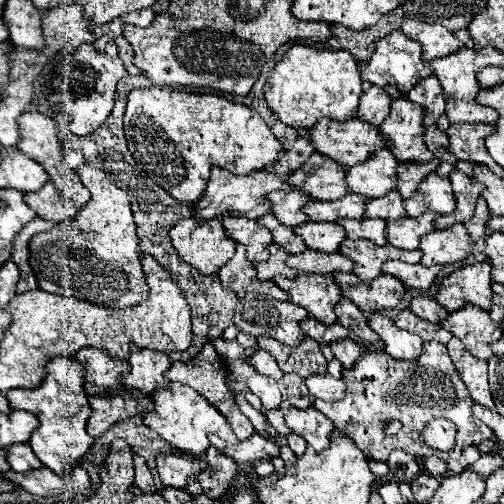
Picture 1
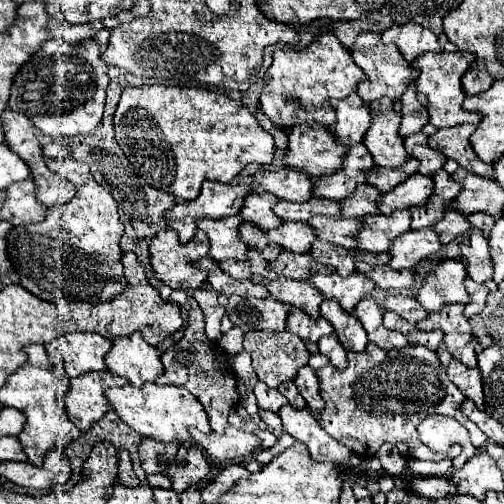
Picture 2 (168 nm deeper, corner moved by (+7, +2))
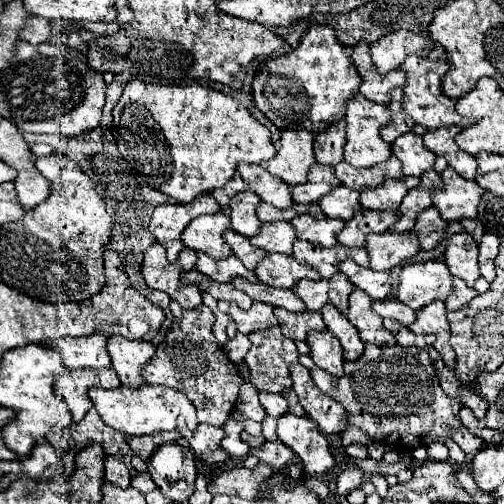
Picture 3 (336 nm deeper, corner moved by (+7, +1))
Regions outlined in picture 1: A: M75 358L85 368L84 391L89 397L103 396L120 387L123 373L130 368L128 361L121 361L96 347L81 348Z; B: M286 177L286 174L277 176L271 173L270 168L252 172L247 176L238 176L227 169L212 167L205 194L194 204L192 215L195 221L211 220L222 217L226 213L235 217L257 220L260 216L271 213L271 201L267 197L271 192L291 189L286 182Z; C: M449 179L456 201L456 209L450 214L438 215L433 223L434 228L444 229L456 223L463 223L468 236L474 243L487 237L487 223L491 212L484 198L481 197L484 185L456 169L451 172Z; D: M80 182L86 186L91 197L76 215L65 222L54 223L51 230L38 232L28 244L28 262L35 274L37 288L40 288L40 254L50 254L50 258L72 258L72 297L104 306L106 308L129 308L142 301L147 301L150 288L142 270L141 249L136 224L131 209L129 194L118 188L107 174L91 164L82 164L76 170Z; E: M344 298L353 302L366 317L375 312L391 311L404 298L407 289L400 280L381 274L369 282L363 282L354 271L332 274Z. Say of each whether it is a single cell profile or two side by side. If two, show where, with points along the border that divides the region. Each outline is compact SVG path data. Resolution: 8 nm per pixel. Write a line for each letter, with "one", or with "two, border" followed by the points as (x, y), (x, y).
A: one
B: one
C: two, border (480, 197), (475, 201), (472, 215), (463, 223)
D: one
E: one

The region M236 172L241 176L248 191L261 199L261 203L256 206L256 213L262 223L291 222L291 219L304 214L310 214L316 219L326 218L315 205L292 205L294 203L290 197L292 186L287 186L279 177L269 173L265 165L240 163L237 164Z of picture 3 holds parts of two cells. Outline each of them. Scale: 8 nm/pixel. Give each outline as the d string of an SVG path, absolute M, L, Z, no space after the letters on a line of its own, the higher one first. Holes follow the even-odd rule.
M237 164L236 172L241 176L248 191L254 193L261 202L278 209L286 209L294 202L290 197L292 186L287 186L279 177L273 176L263 164Z
M261 202L256 206L257 218L262 221L262 223L270 223L272 221L288 221L295 217L310 214L316 219L326 218L322 211L319 211L315 205L310 204L299 204L290 205L286 209L278 209L269 205L268 203Z

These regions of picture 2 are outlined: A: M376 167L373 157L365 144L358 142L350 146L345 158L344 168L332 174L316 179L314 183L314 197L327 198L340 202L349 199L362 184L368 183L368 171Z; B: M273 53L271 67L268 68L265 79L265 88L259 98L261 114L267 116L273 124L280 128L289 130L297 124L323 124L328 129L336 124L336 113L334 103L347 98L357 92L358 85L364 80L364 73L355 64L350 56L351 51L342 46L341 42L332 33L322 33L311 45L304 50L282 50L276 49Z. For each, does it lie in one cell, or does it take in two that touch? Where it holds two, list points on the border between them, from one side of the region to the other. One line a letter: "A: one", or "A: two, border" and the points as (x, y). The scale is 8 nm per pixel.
A: one
B: one

